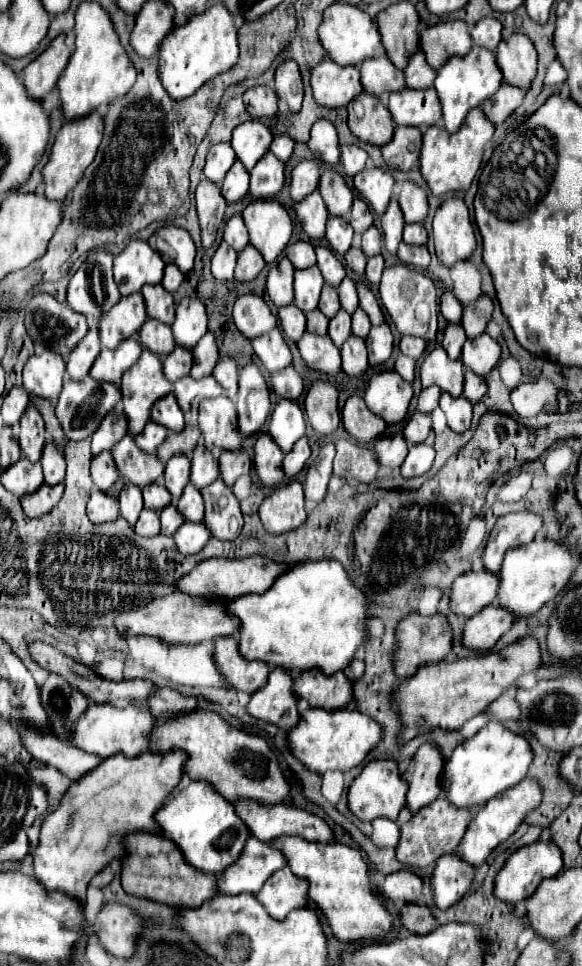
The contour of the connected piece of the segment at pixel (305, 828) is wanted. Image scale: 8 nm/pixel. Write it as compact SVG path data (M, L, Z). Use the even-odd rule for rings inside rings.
M235 801L235 811L247 823L251 833L261 841L273 841L273 839L279 839L285 835L299 835L299 837L303 837L307 841L315 841L315 843L333 843L335 841L333 829L325 823L325 819L321 819L313 813L307 813L303 809L297 809L293 805L267 807L267 805L255 803L255 801Z

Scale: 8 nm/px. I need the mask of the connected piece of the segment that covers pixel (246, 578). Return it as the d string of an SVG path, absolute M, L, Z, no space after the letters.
M251 555L245 559L207 559L203 563L199 563L189 575L185 575L177 587L189 595L207 595L213 599L227 599L233 601L235 597L243 595L243 593L263 593L267 591L273 583L275 577L279 577L279 573L285 573L291 565L287 563L277 563L271 561L269 557L263 555Z

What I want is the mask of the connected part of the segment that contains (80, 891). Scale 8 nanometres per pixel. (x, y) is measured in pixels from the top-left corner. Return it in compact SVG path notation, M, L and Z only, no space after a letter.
M147 751L133 759L113 755L79 781L73 781L59 809L47 815L41 825L39 845L31 851L35 879L47 891L61 891L83 905L91 877L113 857L125 853L127 835L139 831L161 833L155 825L155 813L181 781L185 761L187 753L183 751Z

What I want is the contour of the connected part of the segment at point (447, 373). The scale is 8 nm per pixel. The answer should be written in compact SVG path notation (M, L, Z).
M435 347L425 357L419 373L423 387L437 385L453 397L459 397L463 393L463 361L447 357L447 351L443 347Z

